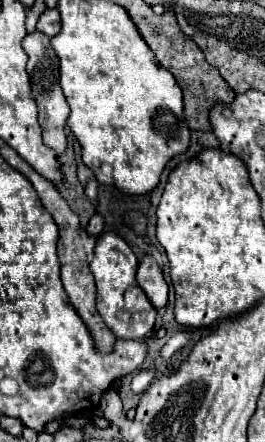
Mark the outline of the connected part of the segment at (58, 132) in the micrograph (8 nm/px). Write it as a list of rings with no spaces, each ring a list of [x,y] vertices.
[[[36,30],[32,34],[26,34],[26,38],[22,40],[22,46],[30,56],[28,74],[30,74],[34,98],[36,98],[36,104],[38,104],[38,122],[42,126],[44,142],[50,148],[54,148],[58,154],[62,154],[64,148],[66,148],[64,124],[68,120],[68,102],[66,102],[66,96],[64,96],[64,92],[58,84],[58,56],[50,48],[50,36],[42,36],[42,32],[36,32]]]

